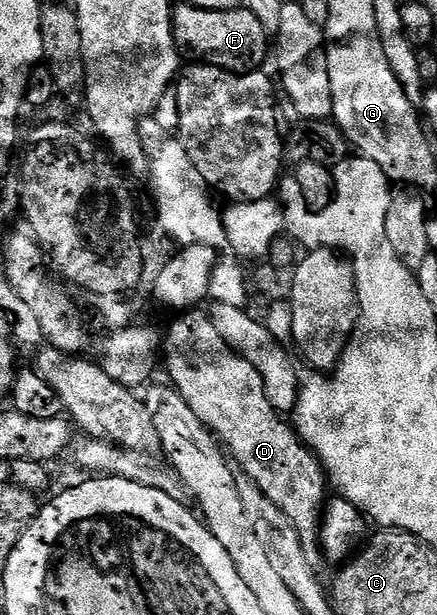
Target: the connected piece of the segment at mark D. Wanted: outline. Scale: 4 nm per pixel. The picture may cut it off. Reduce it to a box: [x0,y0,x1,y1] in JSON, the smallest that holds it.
[163,310,327,570]

